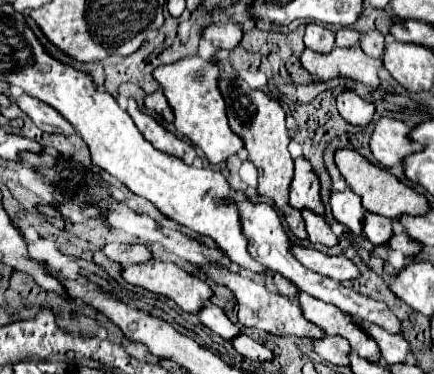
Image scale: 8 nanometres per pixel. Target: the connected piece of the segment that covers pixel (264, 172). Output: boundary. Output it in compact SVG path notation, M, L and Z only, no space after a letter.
M220 78L218 90L226 102L230 128L244 140L244 148L248 150L248 160L258 168L258 192L274 200L276 208L284 214L292 234L304 240L306 230L304 230L304 220L300 216L300 210L292 210L292 206L288 206L288 186L292 182L294 160L288 152L290 138L288 138L286 114L282 106L276 100L268 98L264 92L250 88L242 78Z

